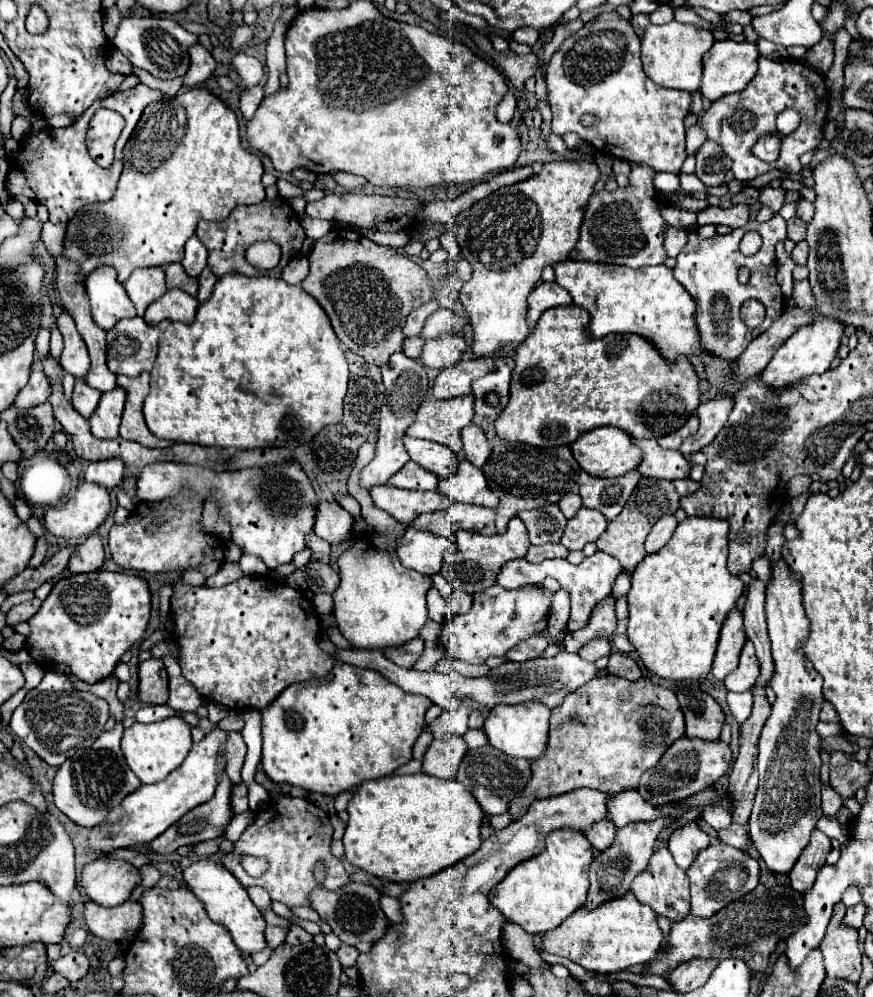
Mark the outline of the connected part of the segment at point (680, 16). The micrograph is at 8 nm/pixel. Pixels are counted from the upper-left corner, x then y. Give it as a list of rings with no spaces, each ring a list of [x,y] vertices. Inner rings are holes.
[[[679,7],[674,10],[674,18],[678,22],[693,24],[695,26],[707,29],[708,31],[712,30],[712,24],[701,17],[699,17],[692,8],[688,7]]]

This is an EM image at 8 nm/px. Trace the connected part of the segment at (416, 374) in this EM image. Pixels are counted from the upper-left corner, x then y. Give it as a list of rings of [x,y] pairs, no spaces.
[[[401,352],[393,354],[389,358],[389,362],[381,366],[381,374],[383,374],[383,384],[385,384],[387,392],[385,392],[385,402],[383,402],[381,420],[379,420],[377,454],[359,474],[359,486],[365,488],[365,490],[369,490],[373,486],[379,486],[379,484],[387,484],[389,478],[393,474],[397,474],[409,462],[409,454],[403,446],[403,436],[405,436],[407,428],[413,424],[415,412],[419,410],[421,402],[425,400],[425,394],[427,394],[427,388],[429,388],[425,368],[417,360],[411,360]]]

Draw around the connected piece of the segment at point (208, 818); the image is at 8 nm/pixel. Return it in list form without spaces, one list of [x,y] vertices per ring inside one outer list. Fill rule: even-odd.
[[[221,774],[219,778],[219,784],[217,784],[217,790],[215,790],[215,796],[205,802],[205,804],[199,804],[197,808],[193,808],[191,812],[187,812],[181,820],[177,820],[173,826],[169,826],[161,836],[157,836],[155,840],[149,842],[149,848],[155,852],[155,854],[171,854],[175,852],[179,846],[187,846],[187,844],[197,844],[197,842],[203,842],[203,840],[213,840],[217,836],[223,834],[223,828],[225,824],[233,818],[231,814],[231,808],[229,808],[229,794],[231,794],[231,780]]]

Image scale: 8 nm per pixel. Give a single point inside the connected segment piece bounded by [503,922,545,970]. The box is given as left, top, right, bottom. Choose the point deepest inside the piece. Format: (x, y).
(519, 944)

